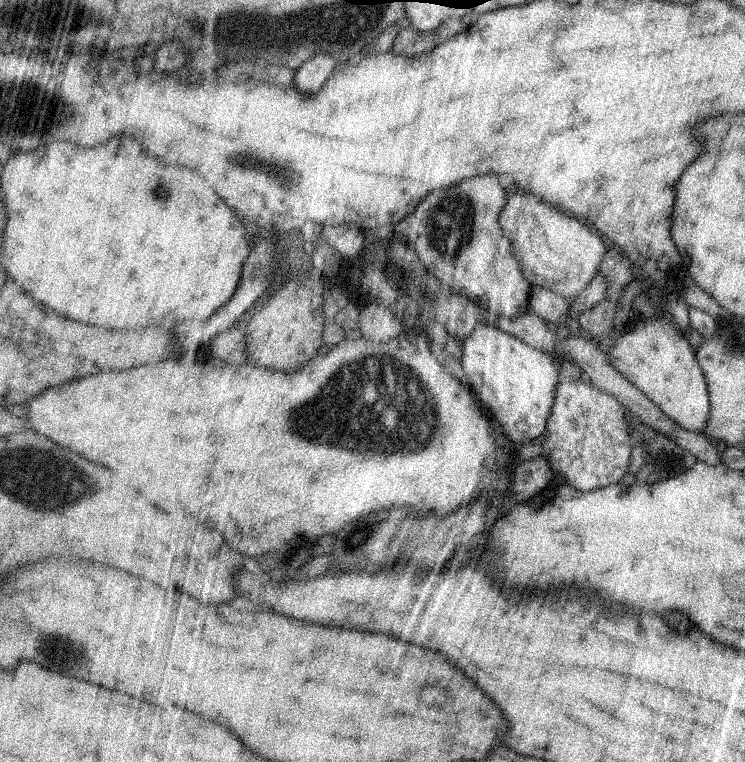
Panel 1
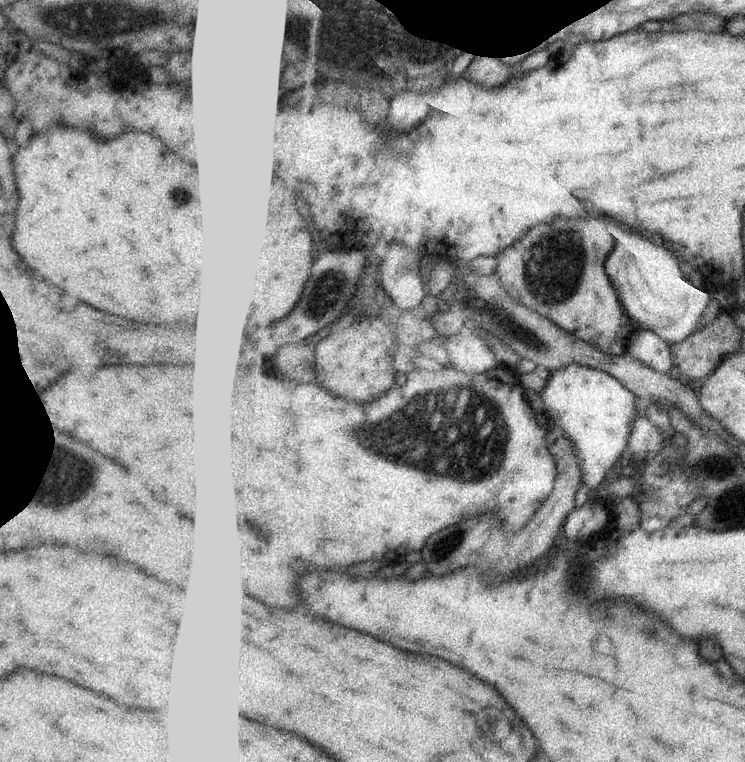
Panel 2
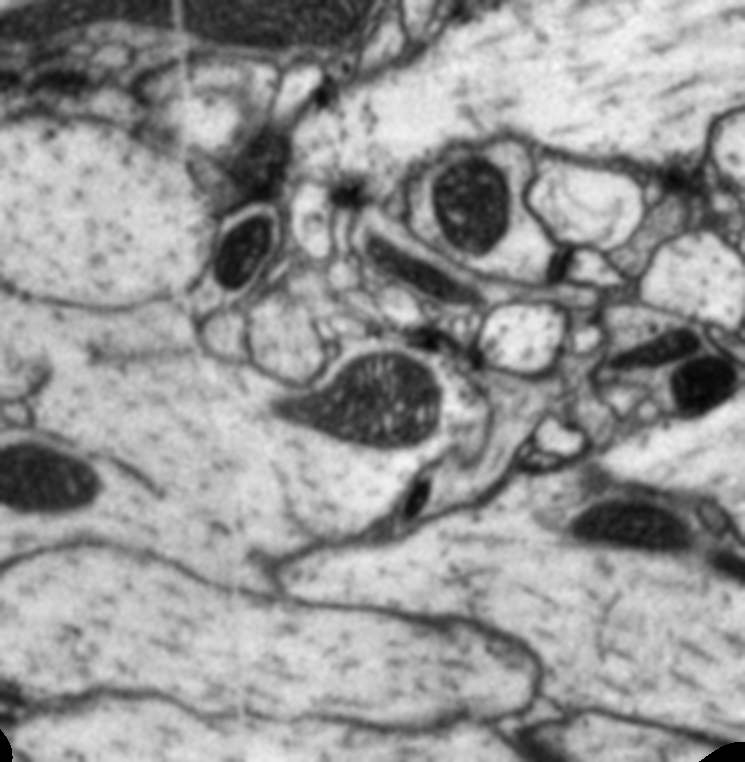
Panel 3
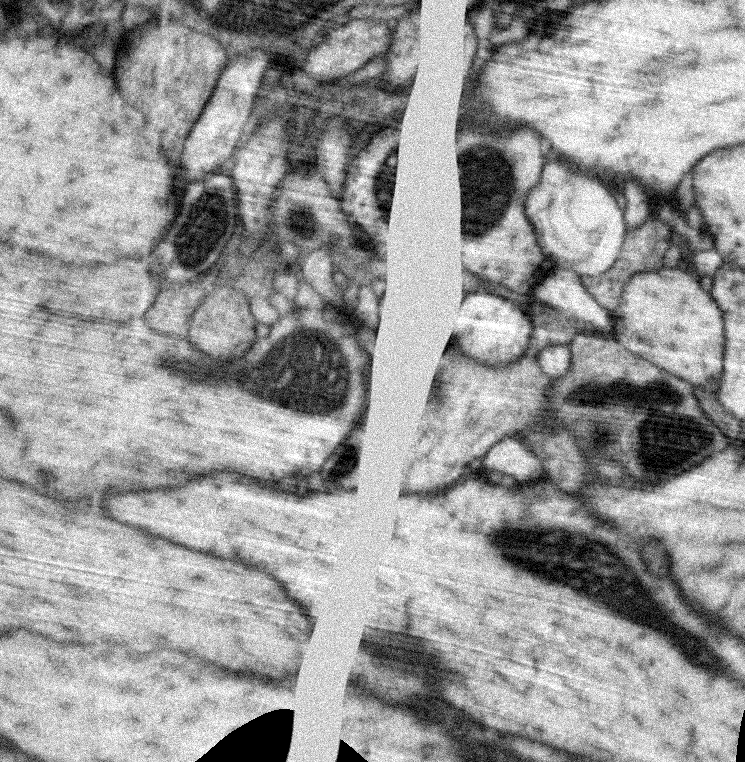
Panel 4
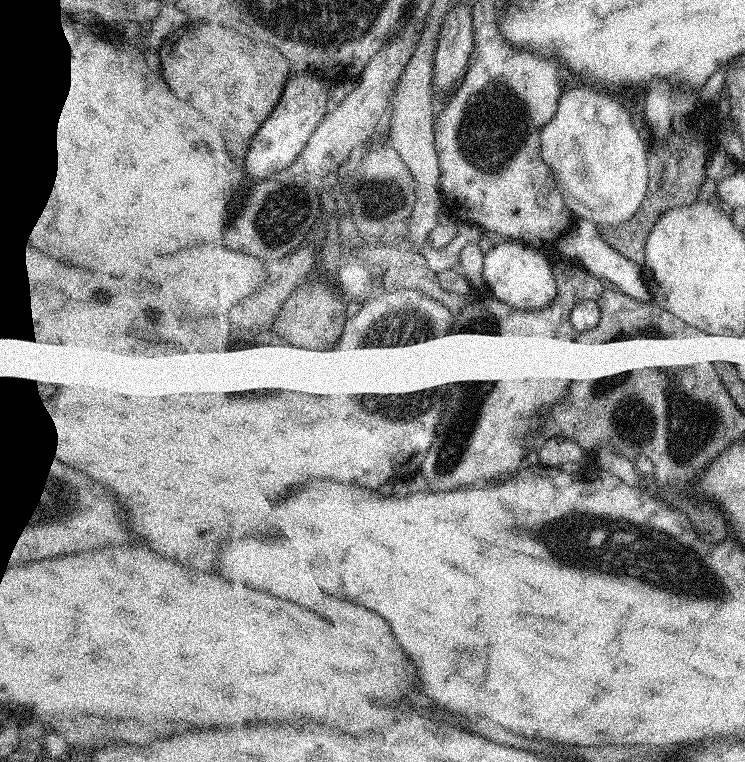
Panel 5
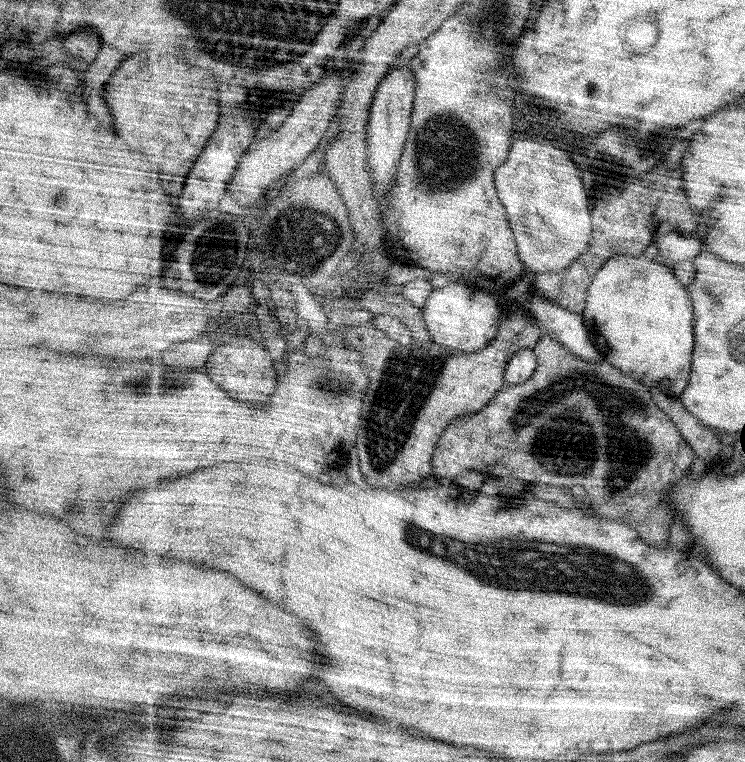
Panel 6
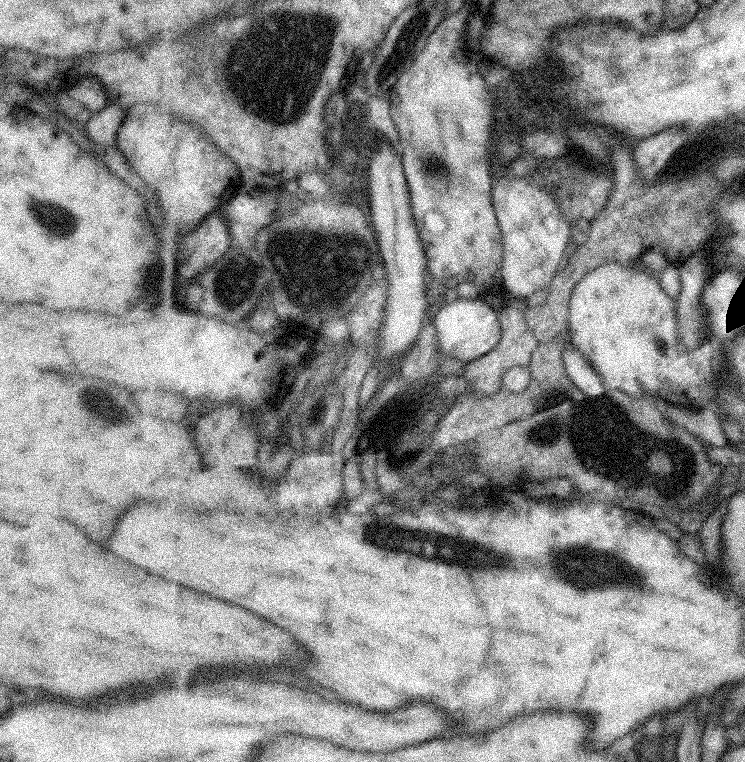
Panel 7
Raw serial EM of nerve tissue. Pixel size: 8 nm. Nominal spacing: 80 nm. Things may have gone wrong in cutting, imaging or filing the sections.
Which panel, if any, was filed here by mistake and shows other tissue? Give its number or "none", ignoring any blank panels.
none

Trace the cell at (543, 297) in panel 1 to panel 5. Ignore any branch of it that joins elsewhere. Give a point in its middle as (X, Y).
(585, 246)

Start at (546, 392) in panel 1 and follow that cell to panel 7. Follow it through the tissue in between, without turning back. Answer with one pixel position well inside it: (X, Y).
(471, 328)

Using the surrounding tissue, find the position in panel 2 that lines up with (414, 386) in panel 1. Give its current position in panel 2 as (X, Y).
(495, 415)

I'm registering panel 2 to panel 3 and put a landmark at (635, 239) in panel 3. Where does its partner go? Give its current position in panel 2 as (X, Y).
(698, 341)

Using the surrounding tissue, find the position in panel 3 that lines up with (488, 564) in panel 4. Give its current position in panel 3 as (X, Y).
(545, 548)

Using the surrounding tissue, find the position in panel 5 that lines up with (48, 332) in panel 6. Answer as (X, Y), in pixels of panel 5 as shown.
(120, 319)

